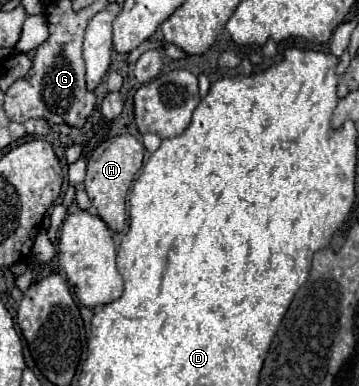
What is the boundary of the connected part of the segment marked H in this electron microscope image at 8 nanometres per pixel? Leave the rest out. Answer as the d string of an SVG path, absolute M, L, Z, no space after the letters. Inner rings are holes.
M118 134L108 140L104 140L90 156L88 160L88 172L86 172L86 192L92 200L92 206L96 208L98 216L108 224L112 232L122 232L126 222L126 194L128 188L140 170L144 160L144 144L138 142L132 134Z

